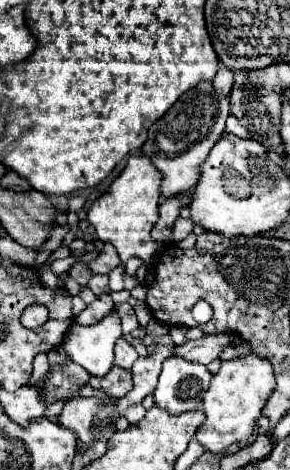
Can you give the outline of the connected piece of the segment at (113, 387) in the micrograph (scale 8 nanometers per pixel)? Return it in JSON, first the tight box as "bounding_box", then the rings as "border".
{"bounding_box":[89,367,133,397],"border":[[[111,367],[111,371],[105,377],[91,377],[89,385],[97,387],[97,389],[103,389],[103,391],[115,395],[115,397],[121,397],[121,395],[127,395],[131,391],[133,375],[127,369]]]}

